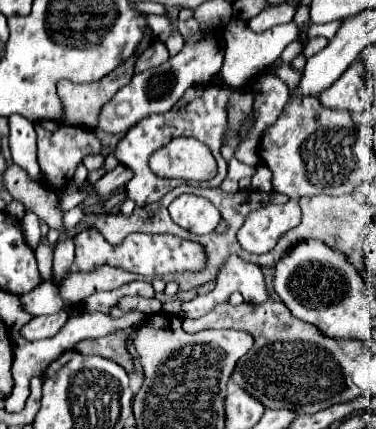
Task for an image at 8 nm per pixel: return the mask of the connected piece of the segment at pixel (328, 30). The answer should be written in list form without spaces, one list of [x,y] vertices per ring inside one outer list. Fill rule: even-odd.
[[[337,21],[335,24],[321,24],[317,26],[316,24],[313,24],[308,30],[307,39],[309,40],[314,37],[326,37],[326,39],[330,40],[335,36],[340,25],[340,21]]]

